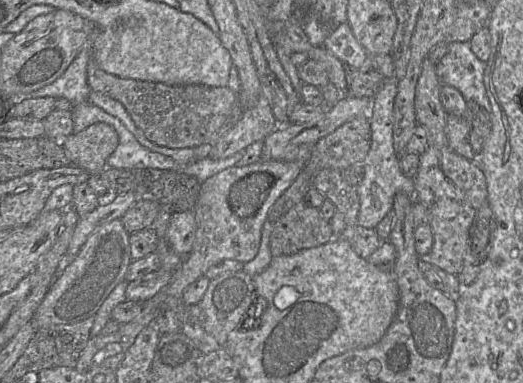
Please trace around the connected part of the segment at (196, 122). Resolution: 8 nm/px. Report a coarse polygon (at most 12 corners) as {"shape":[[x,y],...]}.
{"shape":[[93,56],[92,91],[121,102],[149,140],[213,142],[238,100],[228,86],[121,78]]}

